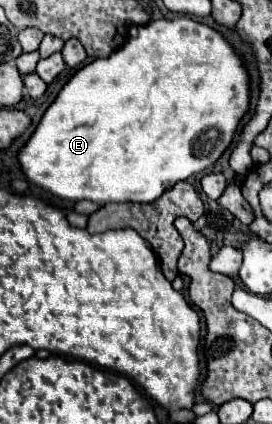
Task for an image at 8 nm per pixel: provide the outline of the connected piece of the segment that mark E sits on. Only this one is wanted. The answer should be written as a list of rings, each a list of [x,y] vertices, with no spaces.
[[[180,16],[174,20],[166,20],[166,18],[150,20],[148,24],[138,26],[138,36],[130,38],[112,56],[98,58],[98,60],[86,64],[66,82],[66,86],[60,90],[54,104],[42,116],[36,132],[28,140],[28,144],[20,150],[18,160],[20,160],[20,166],[22,166],[24,174],[28,176],[28,180],[32,180],[34,184],[38,184],[38,186],[42,186],[42,188],[50,190],[52,194],[66,198],[66,200],[74,200],[74,202],[92,200],[100,206],[104,206],[108,202],[154,202],[168,188],[172,188],[176,182],[186,180],[188,176],[206,170],[224,154],[224,150],[234,140],[238,124],[244,118],[244,114],[248,112],[248,106],[250,106],[248,70],[244,66],[244,60],[238,56],[238,52],[232,48],[232,44],[218,30],[214,30],[202,22],[196,22],[192,18],[186,18],[186,16]]]

